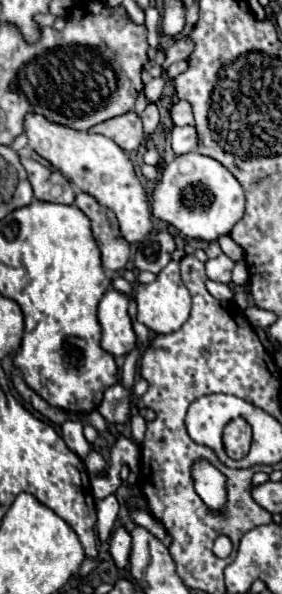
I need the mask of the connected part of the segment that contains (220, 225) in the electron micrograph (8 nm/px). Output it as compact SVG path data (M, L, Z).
M188 152L166 164L162 178L154 188L152 214L176 226L188 238L212 242L226 236L244 216L244 190L232 172L218 160L202 156L200 152Z

